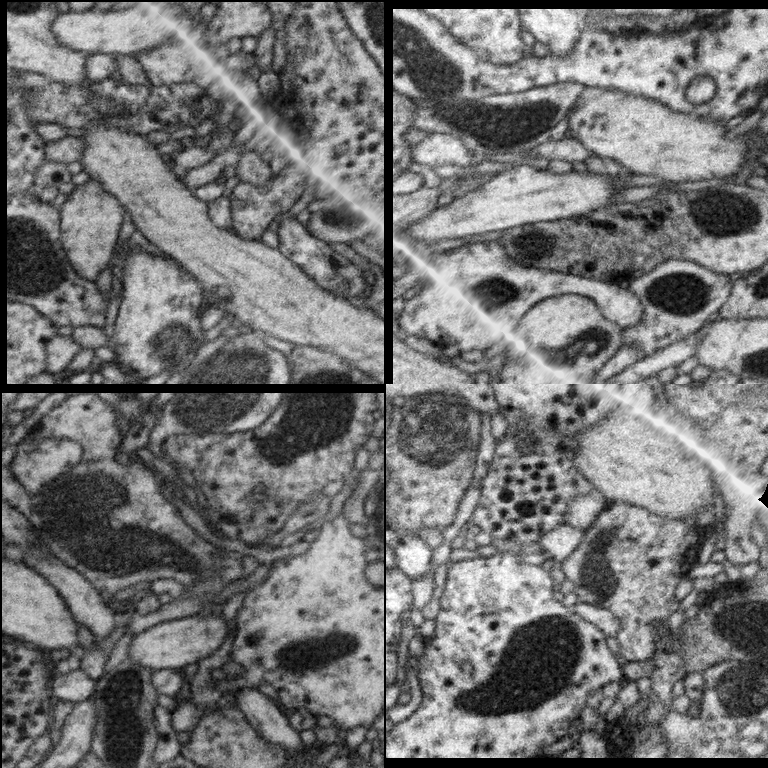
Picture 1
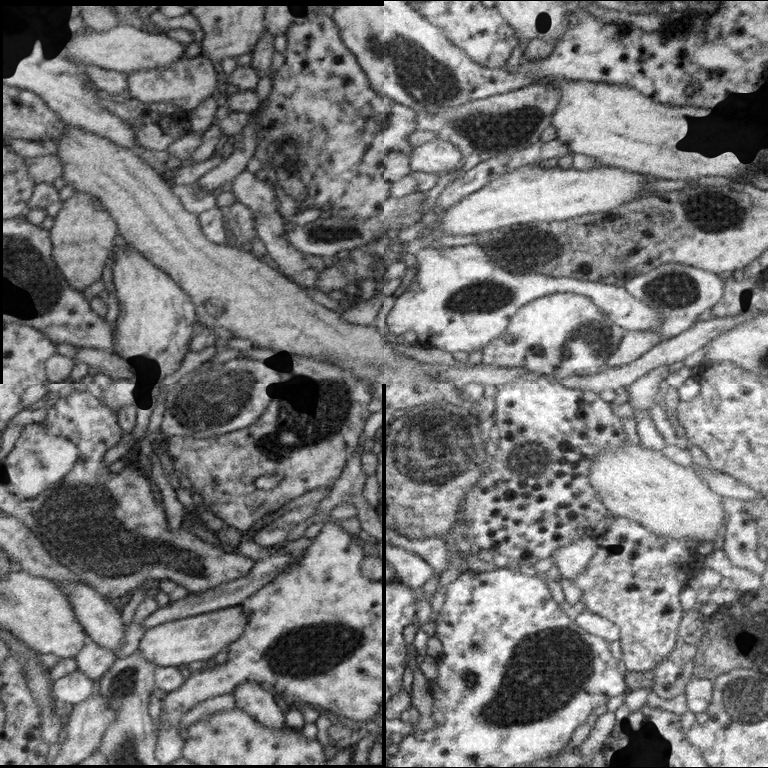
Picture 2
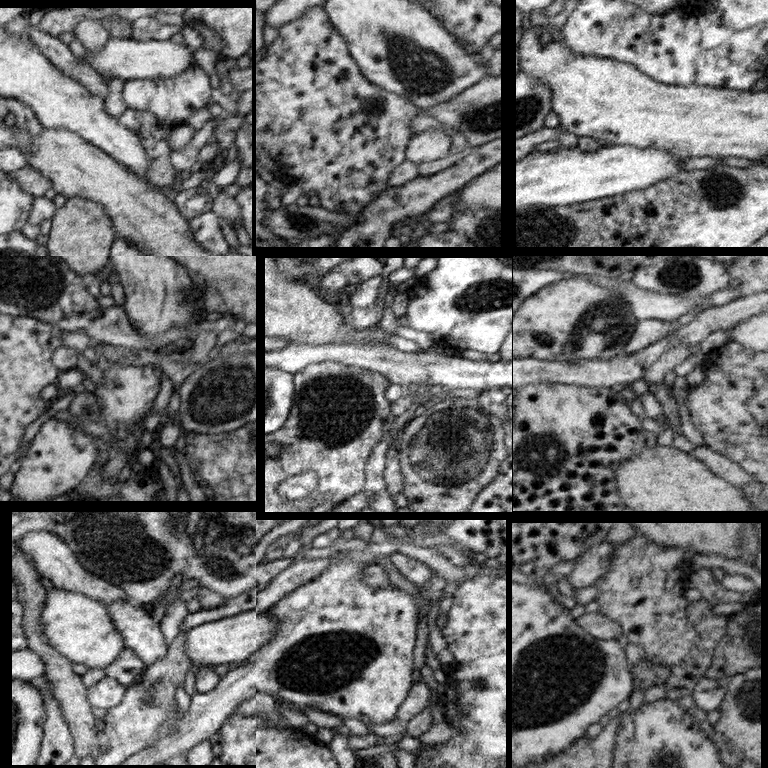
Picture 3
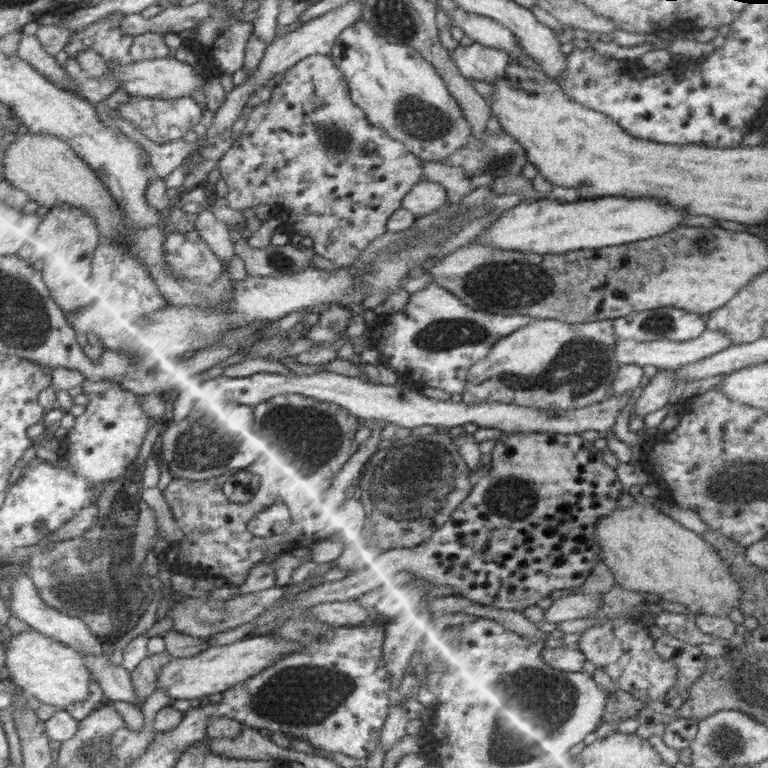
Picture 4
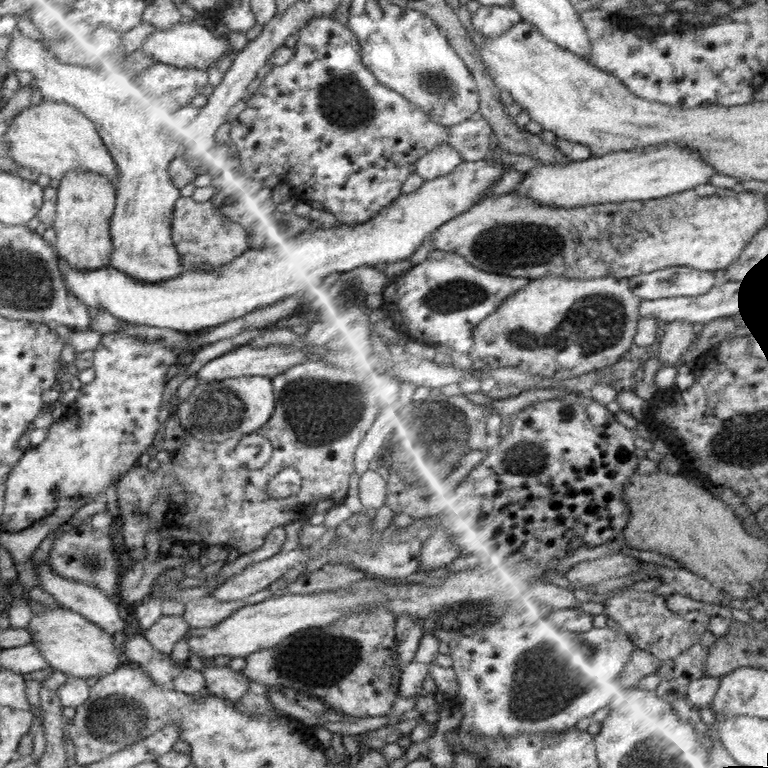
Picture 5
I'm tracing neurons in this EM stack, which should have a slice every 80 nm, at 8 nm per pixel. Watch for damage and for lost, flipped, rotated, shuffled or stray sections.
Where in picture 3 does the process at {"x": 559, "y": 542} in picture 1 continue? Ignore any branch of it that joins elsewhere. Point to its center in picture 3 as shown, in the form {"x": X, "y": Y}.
{"x": 592, "y": 565}

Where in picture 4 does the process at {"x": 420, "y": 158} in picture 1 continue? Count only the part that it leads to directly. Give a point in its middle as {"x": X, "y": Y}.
{"x": 426, "y": 197}

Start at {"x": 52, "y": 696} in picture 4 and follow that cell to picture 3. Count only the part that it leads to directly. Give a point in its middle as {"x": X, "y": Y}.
{"x": 81, "y": 628}

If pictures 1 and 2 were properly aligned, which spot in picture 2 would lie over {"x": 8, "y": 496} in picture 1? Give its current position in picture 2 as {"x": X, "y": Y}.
{"x": 5, "y": 499}

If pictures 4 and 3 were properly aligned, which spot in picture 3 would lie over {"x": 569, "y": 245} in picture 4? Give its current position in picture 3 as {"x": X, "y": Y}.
{"x": 591, "y": 191}

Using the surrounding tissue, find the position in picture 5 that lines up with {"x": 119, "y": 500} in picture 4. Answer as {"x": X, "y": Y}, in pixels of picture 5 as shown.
{"x": 131, "y": 465}

